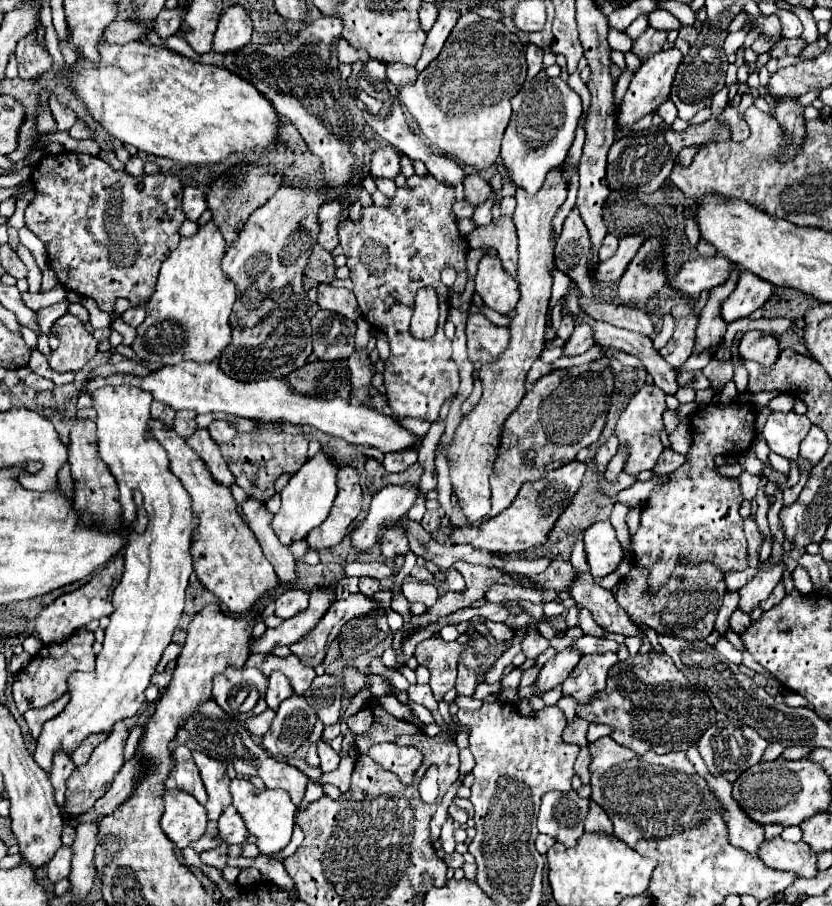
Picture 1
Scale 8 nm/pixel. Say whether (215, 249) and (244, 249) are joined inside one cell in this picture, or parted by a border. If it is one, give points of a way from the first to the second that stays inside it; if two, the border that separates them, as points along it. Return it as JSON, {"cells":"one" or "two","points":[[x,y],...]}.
{"cells":"two","points":[[229,246],[221,262],[221,268],[225,276],[235,283],[236,288],[236,300],[230,317],[230,327],[232,329]]}

